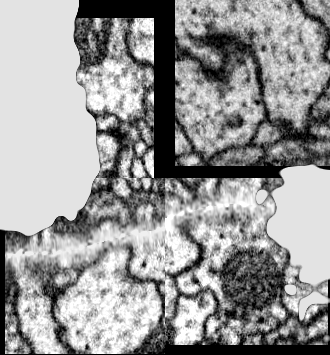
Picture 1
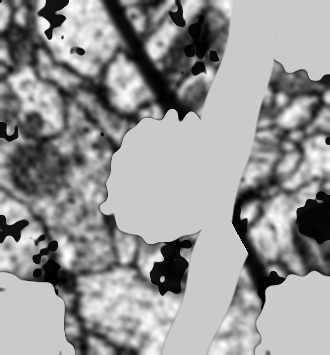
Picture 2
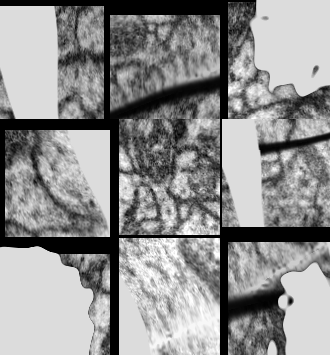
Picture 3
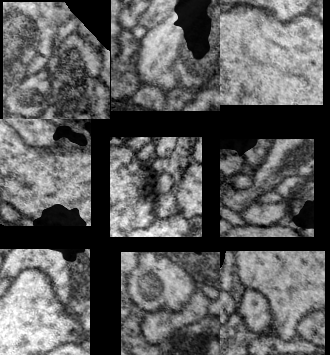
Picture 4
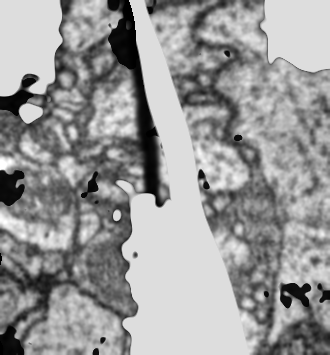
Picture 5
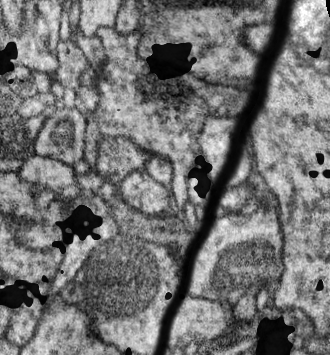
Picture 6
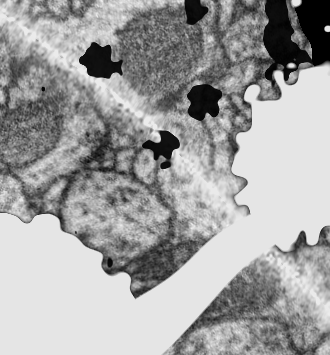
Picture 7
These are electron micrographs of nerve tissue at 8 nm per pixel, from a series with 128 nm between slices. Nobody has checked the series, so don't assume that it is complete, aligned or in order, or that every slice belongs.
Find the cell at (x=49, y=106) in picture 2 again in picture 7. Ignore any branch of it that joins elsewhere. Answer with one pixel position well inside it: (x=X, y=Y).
(x=40, y=137)

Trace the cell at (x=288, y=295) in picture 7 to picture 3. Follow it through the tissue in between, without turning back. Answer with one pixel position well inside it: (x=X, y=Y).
(x=214, y=43)

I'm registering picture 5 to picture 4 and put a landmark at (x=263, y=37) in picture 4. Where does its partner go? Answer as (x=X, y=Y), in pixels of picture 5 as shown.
(x=261, y=121)

